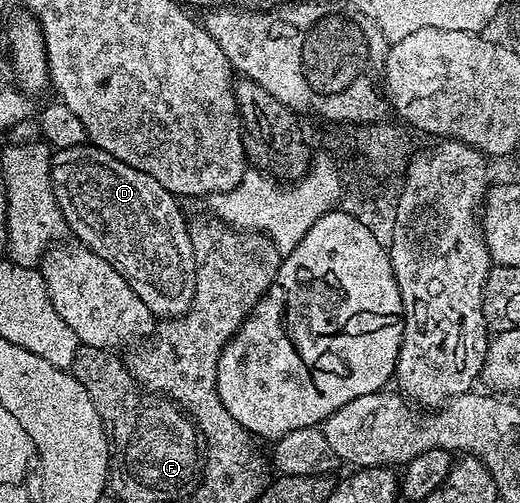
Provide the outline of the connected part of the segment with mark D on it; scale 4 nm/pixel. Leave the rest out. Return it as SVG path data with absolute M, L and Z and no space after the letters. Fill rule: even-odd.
M89 142L55 151L50 161L50 173L52 174L52 190L56 194L56 202L60 206L62 216L66 219L67 229L71 233L74 231L79 236L78 240L83 245L90 248L100 258L104 258L107 264L114 267L127 280L128 286L139 295L140 301L147 306L148 310L153 312L155 317L161 318L161 316L166 316L162 318L173 318L184 315L194 302L196 258L194 257L194 247L190 241L190 229L187 217L182 217L182 208L178 205L181 204L179 197L175 196L173 192L169 192L164 186L160 186L160 182L156 182L156 178L152 178L148 174L144 174L140 170L136 170L116 158L112 158L112 154L94 147Z

